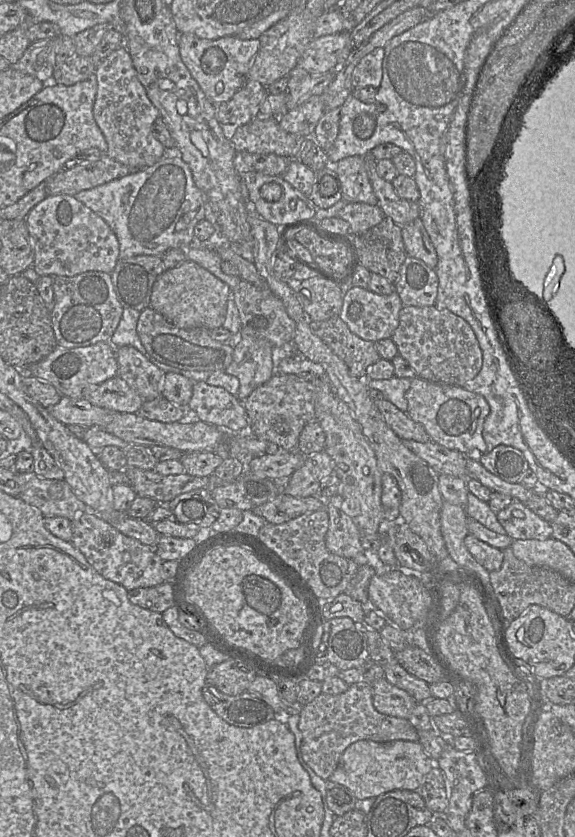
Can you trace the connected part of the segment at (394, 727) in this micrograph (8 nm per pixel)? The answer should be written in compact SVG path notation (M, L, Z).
M360 681L337 695L321 693L310 703L297 707L303 759L323 780L329 779L346 748L359 740L392 742L419 739L418 731L408 719L385 715L375 709L372 683Z

